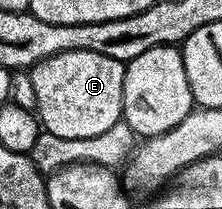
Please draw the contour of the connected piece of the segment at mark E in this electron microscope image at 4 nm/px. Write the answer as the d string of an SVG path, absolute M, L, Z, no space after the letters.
M64 51L33 65L30 74L37 96L36 111L41 126L49 133L62 135L62 139L90 139L110 131L114 123L122 120L124 111L124 66L125 62L110 59L110 55L98 55L98 51Z

